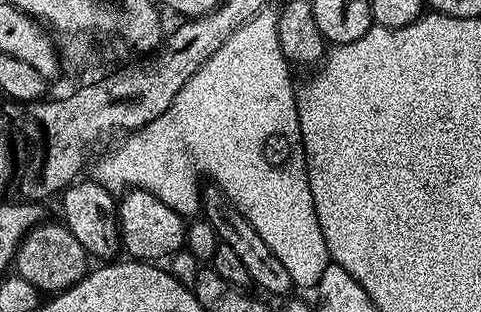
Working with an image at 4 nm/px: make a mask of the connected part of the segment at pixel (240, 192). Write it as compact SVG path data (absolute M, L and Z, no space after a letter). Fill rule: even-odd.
M252 22L242 24L242 28L238 28L238 32L234 32L234 36L230 36L230 40L226 40L226 44L222 44L222 48L218 48L218 52L214 52L214 56L210 56L210 60L206 60L206 64L202 64L202 68L198 68L198 72L194 72L194 76L190 76L190 80L186 80L186 84L180 89L178 96L174 96L170 108L166 108L166 112L162 116L158 116L158 120L150 120L148 126L143 126L141 130L131 131L127 136L121 137L111 148L105 149L101 153L105 154L100 159L98 159L99 157L95 159L97 162L94 178L95 181L101 182L107 190L113 192L127 192L133 188L149 190L159 200L162 200L163 204L176 210L180 215L190 216L195 210L197 213L201 209L202 181L200 182L200 174L209 174L212 177L209 179L215 185L220 186L222 192L226 192L226 196L236 205L238 212L242 212L242 216L246 216L246 220L250 220L250 224L254 224L258 236L262 236L262 240L266 240L266 244L270 244L270 252L274 252L274 256L278 256L278 260L282 260L282 264L286 264L286 272L290 272L293 287L300 289L301 286L302 289L311 291L318 286L330 259L326 248L326 236L322 236L322 224L318 224L318 212L314 212L314 196L310 194L308 154L304 151L302 128L298 120L297 87L294 82L292 86L292 74L288 71L290 63L288 57L282 52L282 44L276 33L252 34L253 28Z

